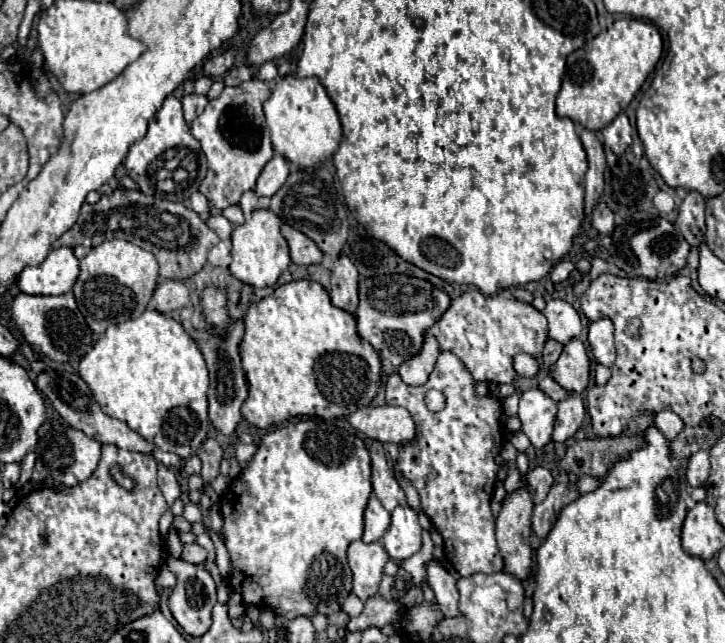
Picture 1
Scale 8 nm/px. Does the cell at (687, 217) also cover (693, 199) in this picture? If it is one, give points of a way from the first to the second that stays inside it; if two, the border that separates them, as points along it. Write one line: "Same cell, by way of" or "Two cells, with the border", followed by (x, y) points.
Same cell, by way of (686, 213)

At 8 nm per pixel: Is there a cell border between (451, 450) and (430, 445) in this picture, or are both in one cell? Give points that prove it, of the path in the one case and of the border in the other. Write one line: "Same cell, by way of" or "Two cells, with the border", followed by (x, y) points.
Same cell, by way of (440, 446)

